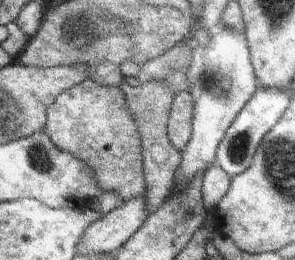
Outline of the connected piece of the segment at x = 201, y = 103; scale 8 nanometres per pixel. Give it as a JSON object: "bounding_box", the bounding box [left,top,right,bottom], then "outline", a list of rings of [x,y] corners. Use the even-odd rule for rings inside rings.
{"bounding_box":[174,27,260,191],"outline":[[[227,27],[211,32],[211,40],[206,47],[194,47],[187,79],[191,87],[188,92],[194,104],[193,132],[188,145],[181,151],[174,191],[181,191],[190,181],[202,176],[209,167],[216,164],[217,149],[226,130],[260,87],[244,33]]]}

